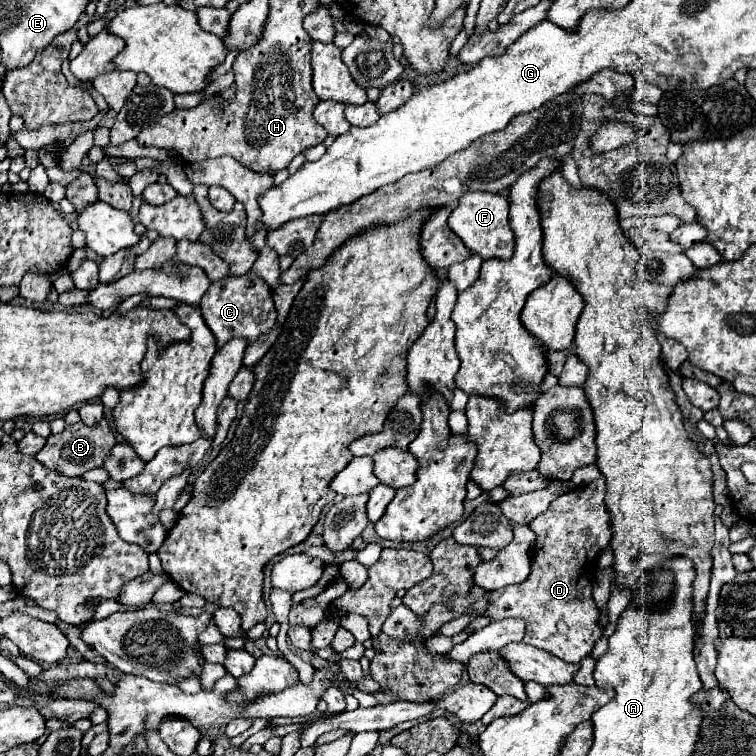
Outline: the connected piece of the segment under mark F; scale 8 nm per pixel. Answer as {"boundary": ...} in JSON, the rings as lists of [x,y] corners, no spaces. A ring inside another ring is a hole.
{"boundary":[[[466,192],[448,218],[448,226],[474,252],[486,258],[510,258],[514,254],[514,232],[508,226],[508,200],[494,192]]]}

